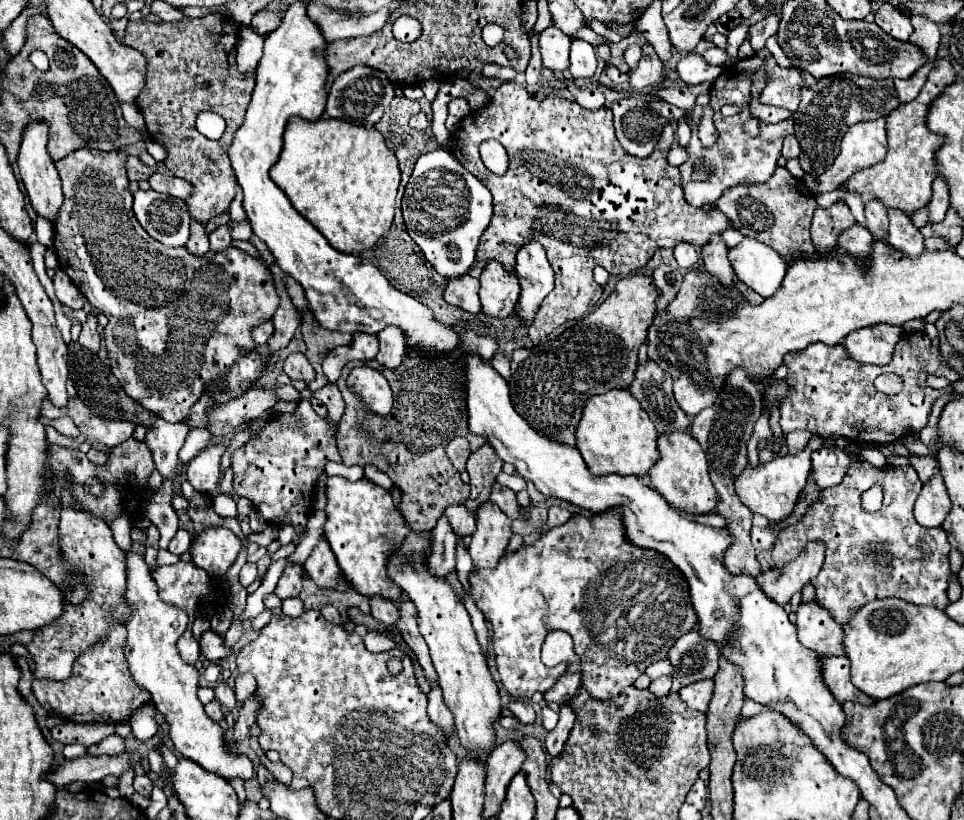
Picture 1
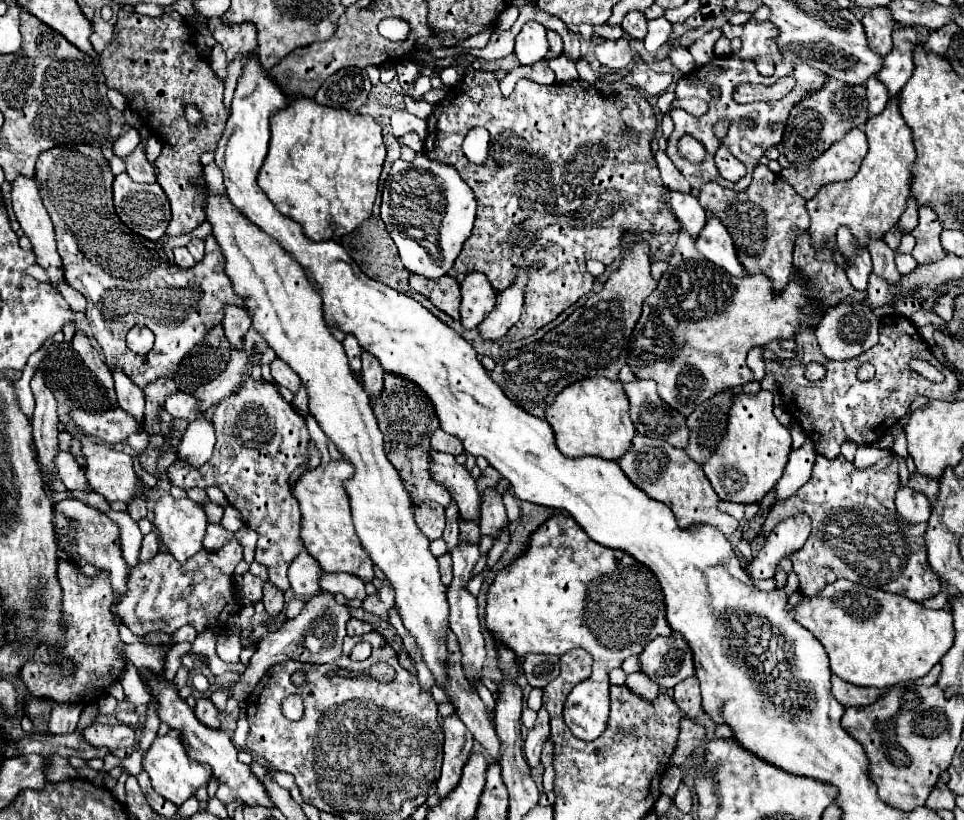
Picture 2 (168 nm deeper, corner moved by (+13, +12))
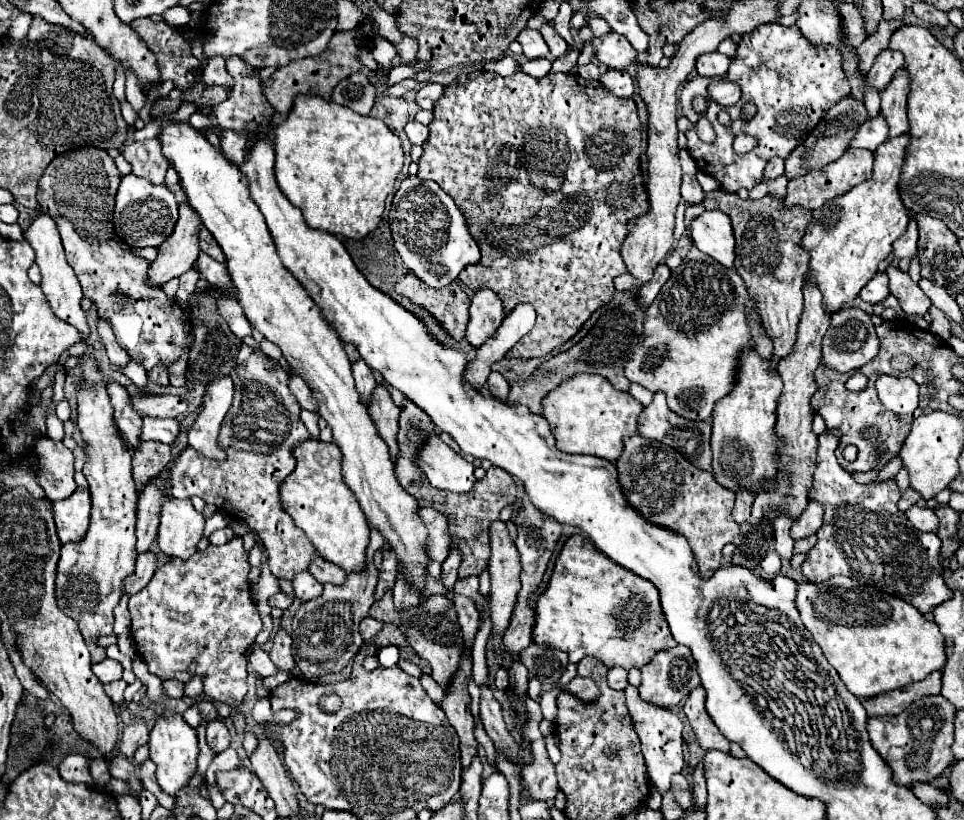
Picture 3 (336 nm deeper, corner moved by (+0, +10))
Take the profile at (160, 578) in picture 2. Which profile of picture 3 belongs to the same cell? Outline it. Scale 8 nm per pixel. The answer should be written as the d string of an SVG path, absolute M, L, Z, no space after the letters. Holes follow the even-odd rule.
M234 537L224 545L208 545L204 551L194 553L190 561L182 561L172 557L168 563L156 569L152 581L130 597L128 611L132 615L130 635L134 639L136 651L148 663L150 673L158 675L160 679L178 679L188 681L192 677L188 673L188 665L192 661L198 663L196 675L204 677L204 693L216 701L228 703L236 707L242 703L246 695L246 651L254 645L258 631L262 629L260 615L256 611L256 603L250 593L248 573L250 573L248 551L244 549L242 537Z

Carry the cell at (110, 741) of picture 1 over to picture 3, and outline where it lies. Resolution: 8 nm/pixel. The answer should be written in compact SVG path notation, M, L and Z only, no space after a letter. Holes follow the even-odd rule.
M134 721L130 723L122 735L120 735L120 741L118 741L118 751L124 755L124 757L132 757L134 751L142 745L148 743L148 729L144 725L144 721Z

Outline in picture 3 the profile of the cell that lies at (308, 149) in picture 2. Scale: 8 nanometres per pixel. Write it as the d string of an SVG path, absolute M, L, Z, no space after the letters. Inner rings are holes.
M298 95L288 117L276 127L276 181L286 199L298 207L306 225L318 231L340 235L346 239L362 239L378 227L384 213L386 197L404 165L400 139L386 127L384 121L364 117L348 107L324 101L316 95Z

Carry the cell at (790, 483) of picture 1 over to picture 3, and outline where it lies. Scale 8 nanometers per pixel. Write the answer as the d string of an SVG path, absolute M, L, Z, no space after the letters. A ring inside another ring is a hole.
M748 349L740 361L738 381L734 391L728 393L712 413L712 473L714 479L738 493L742 489L758 493L764 483L774 481L778 473L780 451L784 441L776 433L776 409L782 395L782 379L778 373L768 373L768 363L752 349Z

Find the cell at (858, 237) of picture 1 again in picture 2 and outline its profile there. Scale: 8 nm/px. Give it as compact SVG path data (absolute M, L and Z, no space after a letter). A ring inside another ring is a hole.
M841 227L837 231L837 245L839 249L849 257L849 269L847 279L857 291L865 291L871 275L871 257L869 251L863 247L853 245L853 235L849 235L849 229Z

